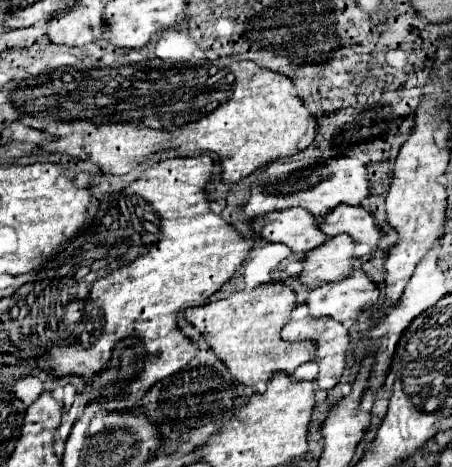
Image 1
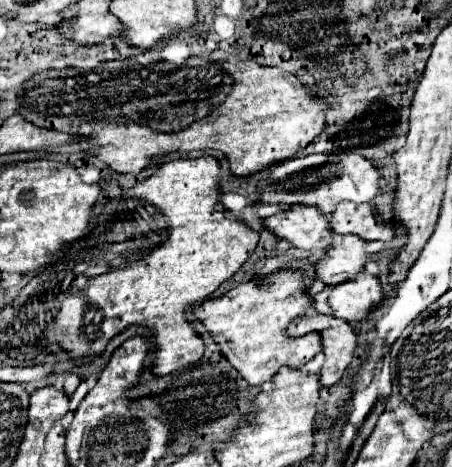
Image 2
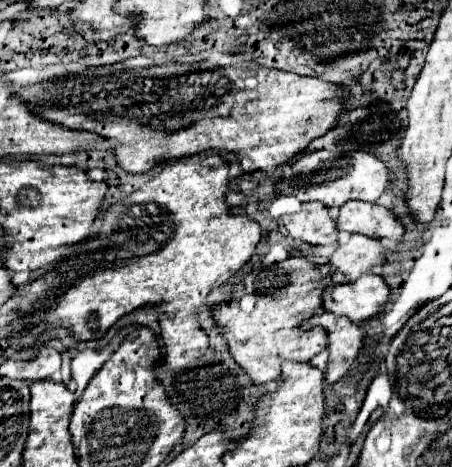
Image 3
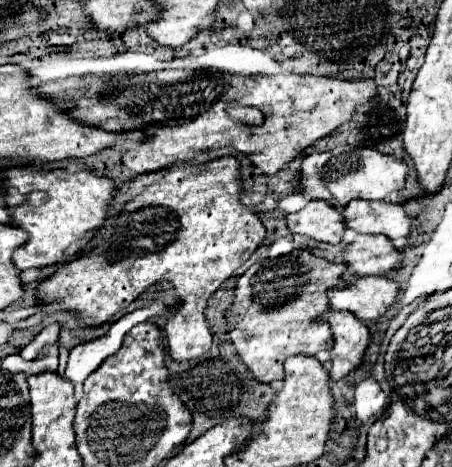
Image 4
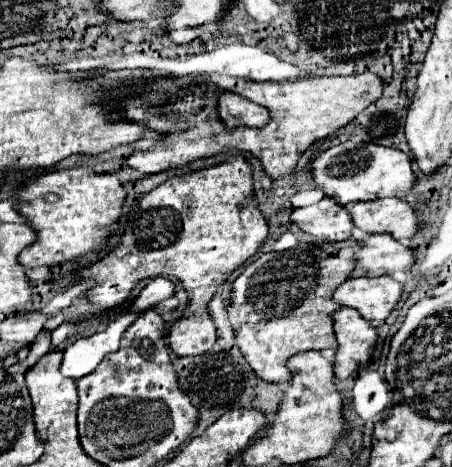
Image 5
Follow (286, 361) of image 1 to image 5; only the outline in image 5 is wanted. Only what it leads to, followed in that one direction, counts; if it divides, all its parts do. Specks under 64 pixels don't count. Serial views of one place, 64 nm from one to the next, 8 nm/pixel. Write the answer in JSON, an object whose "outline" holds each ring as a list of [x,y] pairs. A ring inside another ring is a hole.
{"outline":[[[312,244],[302,246],[302,266],[298,268],[300,270],[288,270],[288,266],[282,266],[280,302],[268,302],[262,298],[262,310],[280,312],[280,316],[264,316],[264,312],[256,312],[256,308],[248,308],[248,304],[244,304],[244,308],[236,308],[236,312],[228,312],[242,356],[262,380],[276,384],[286,384],[290,380],[286,360],[290,360],[294,354],[324,348],[336,350],[332,316],[340,306],[332,300],[332,292],[352,274],[356,260],[342,260],[340,256],[326,254],[322,248]]]}

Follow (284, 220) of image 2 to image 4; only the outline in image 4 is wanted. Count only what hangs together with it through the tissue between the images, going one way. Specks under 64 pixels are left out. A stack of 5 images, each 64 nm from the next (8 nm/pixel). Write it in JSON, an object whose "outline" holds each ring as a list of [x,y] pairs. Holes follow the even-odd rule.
{"outline":[[[312,200],[300,212],[288,214],[288,228],[296,234],[306,234],[318,242],[338,244],[346,232],[342,214],[324,200]]]}

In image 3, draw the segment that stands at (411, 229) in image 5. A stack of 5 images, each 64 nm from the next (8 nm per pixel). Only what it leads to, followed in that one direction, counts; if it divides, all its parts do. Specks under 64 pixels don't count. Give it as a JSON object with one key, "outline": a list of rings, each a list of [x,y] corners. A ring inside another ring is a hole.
{"outline":[[[362,200],[346,202],[340,208],[336,224],[340,230],[374,236],[374,238],[400,240],[406,234],[402,220],[390,208]]]}

